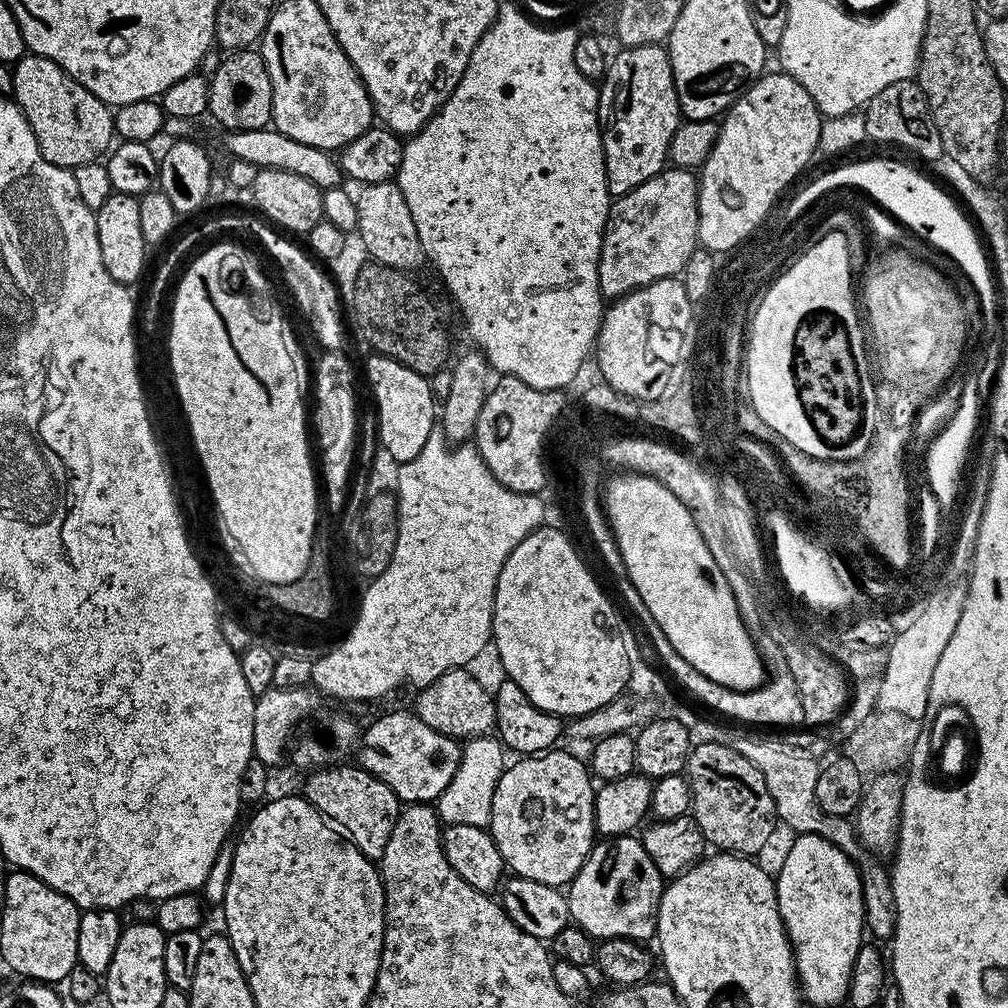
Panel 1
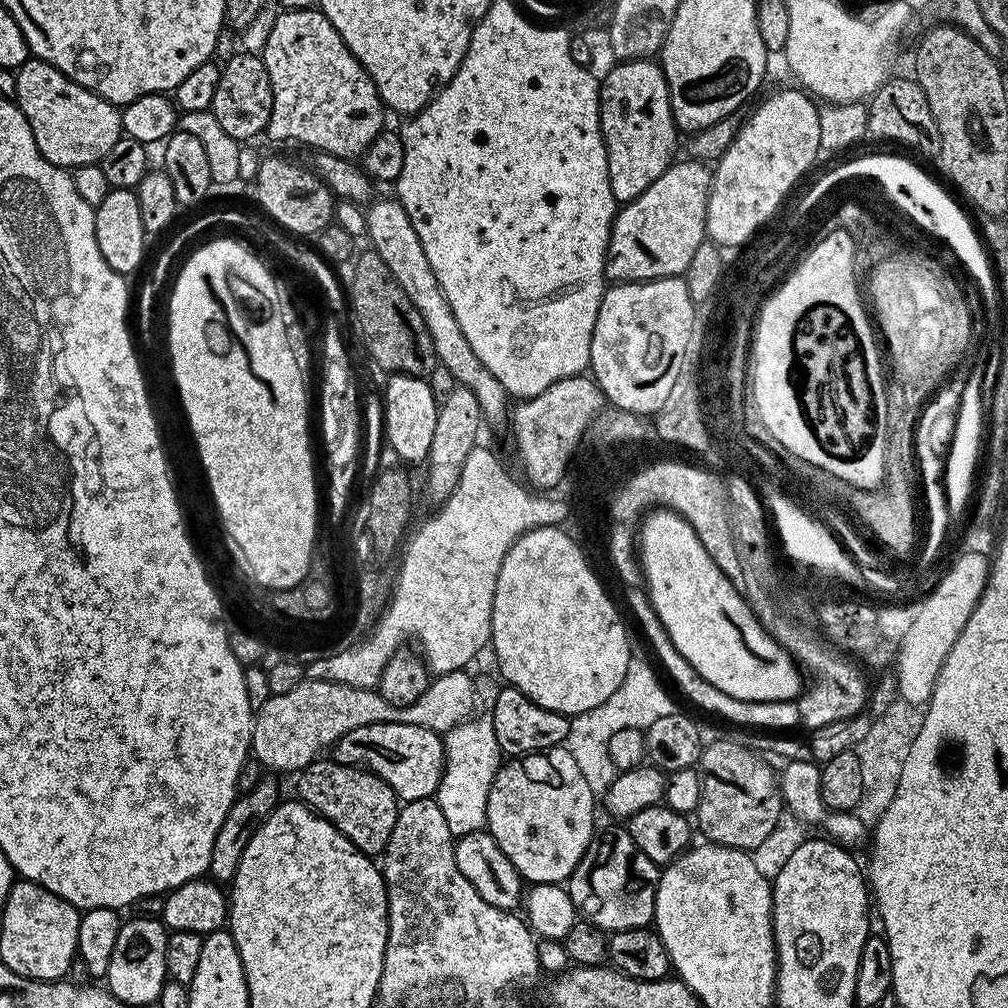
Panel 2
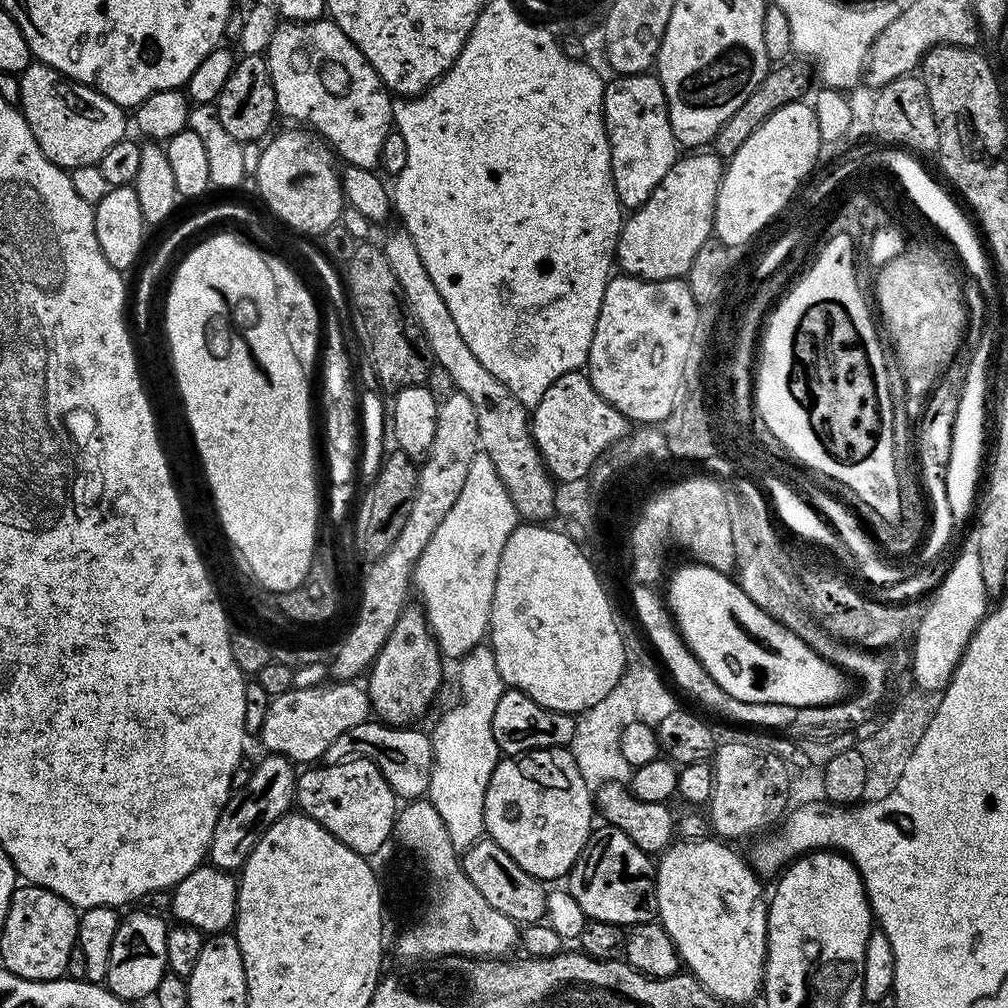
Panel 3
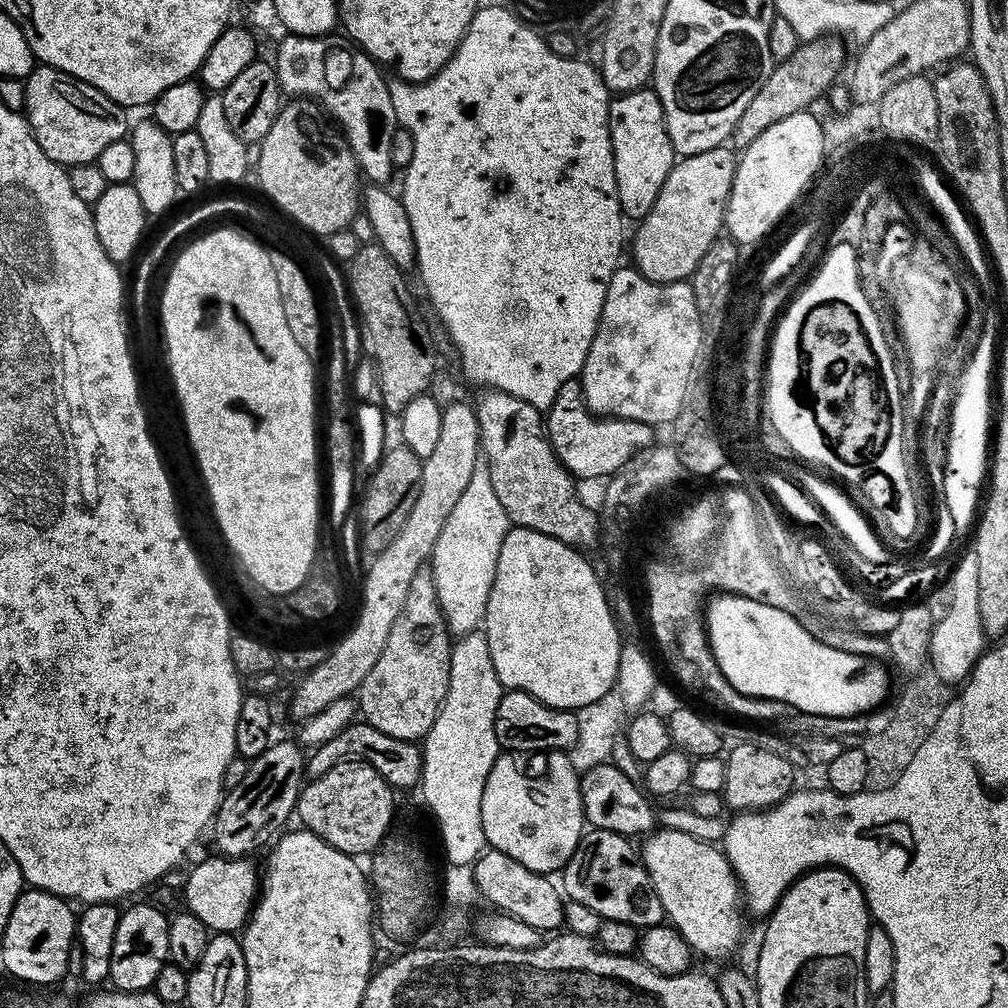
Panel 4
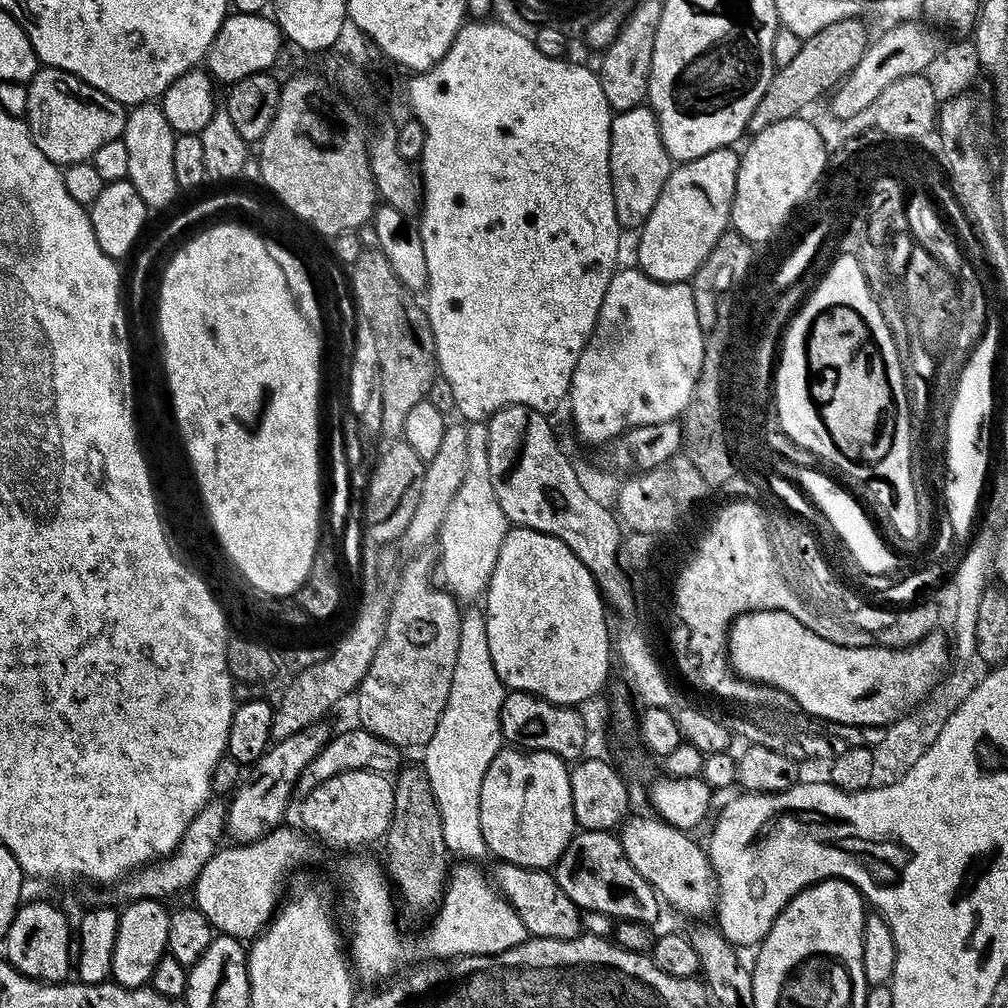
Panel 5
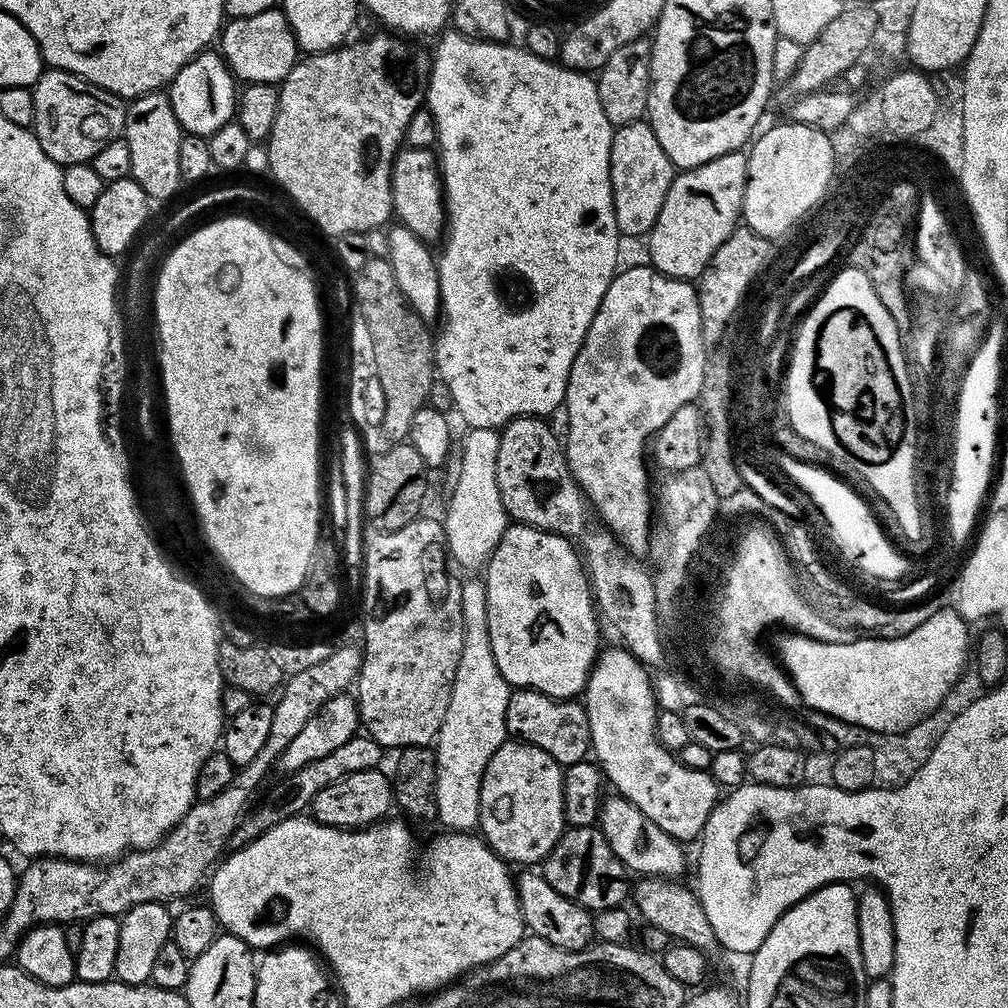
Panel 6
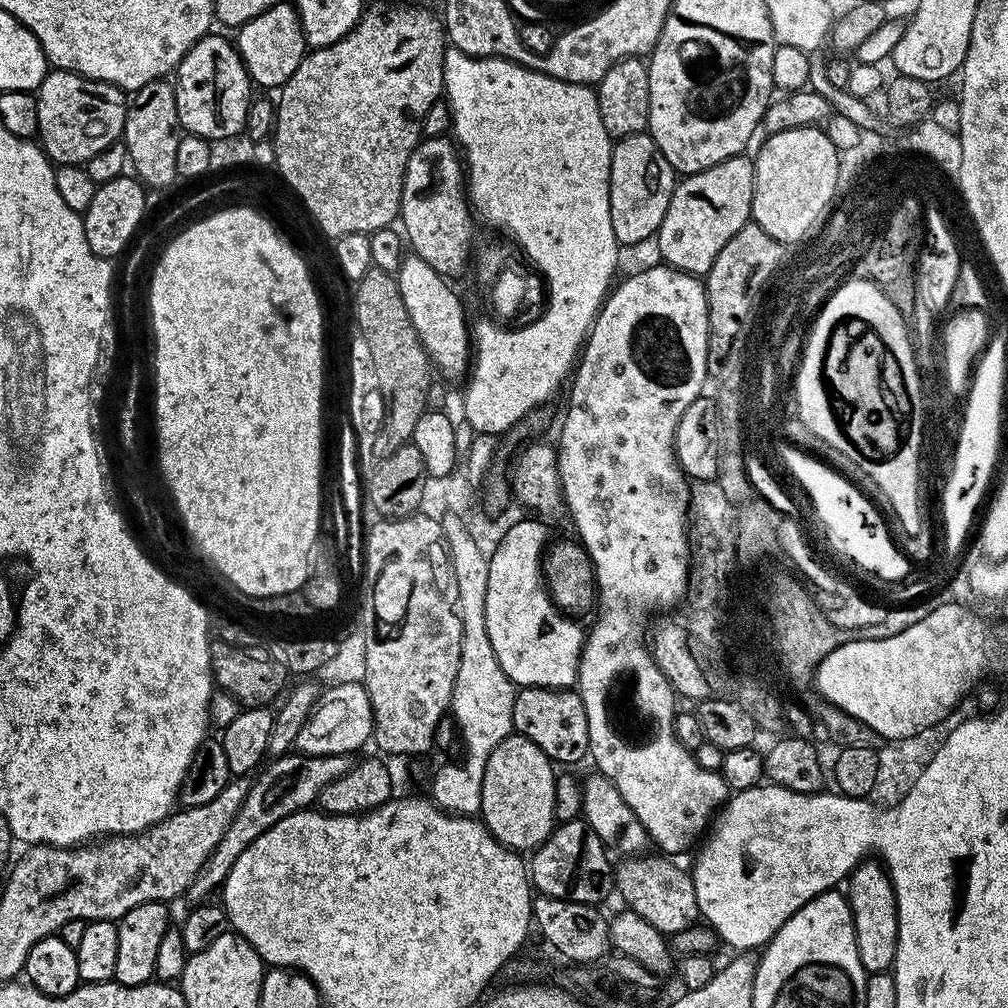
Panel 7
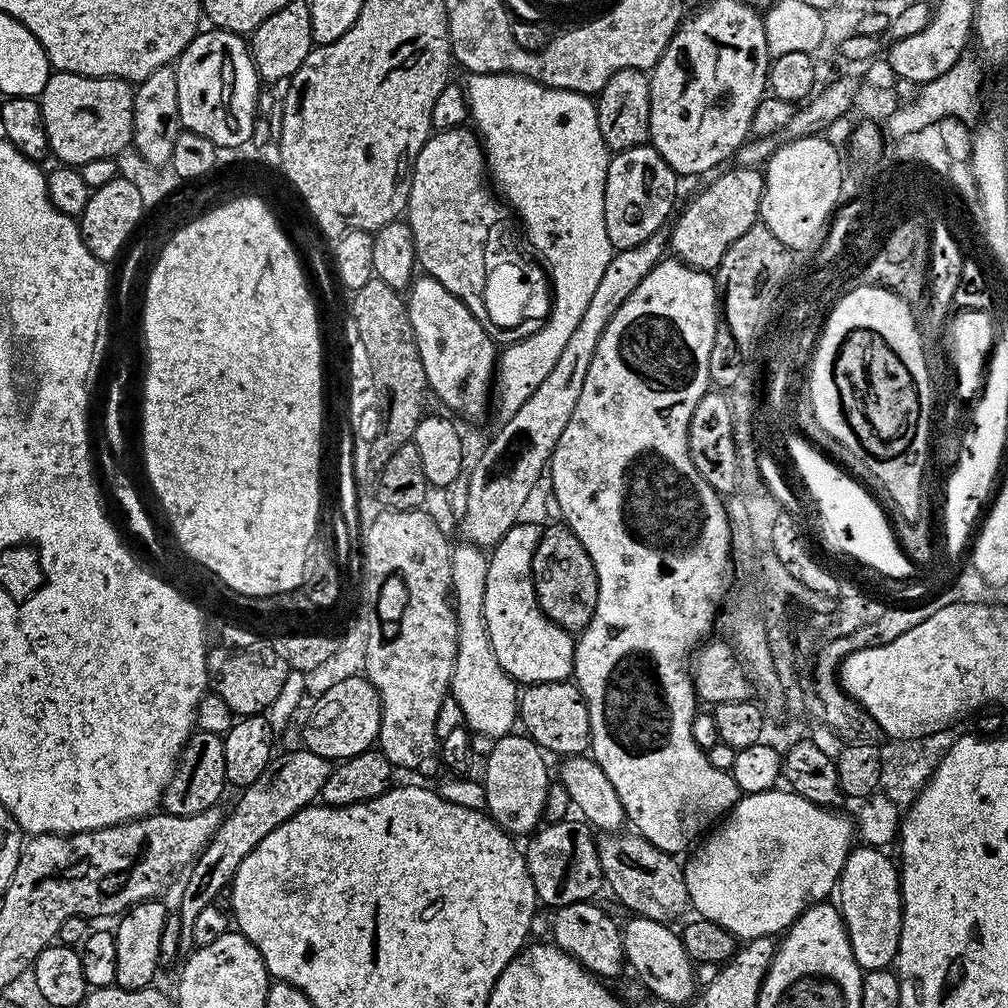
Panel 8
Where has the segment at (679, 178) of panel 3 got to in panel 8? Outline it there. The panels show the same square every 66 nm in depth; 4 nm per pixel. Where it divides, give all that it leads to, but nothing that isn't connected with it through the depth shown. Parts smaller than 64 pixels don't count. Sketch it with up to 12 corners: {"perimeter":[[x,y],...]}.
{"perimeter":[[732,166],[681,214],[675,259],[712,272],[760,220],[760,168]]}

